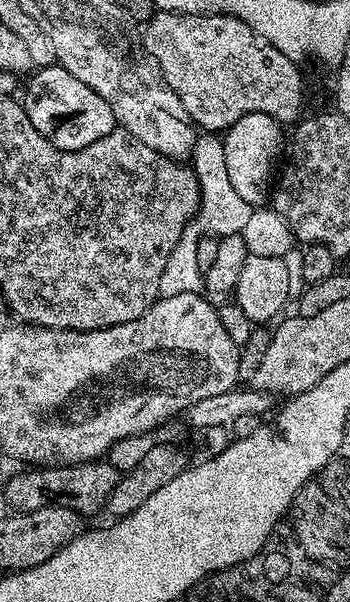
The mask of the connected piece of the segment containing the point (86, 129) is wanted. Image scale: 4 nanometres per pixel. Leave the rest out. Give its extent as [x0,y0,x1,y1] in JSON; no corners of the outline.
[22,62,118,152]

